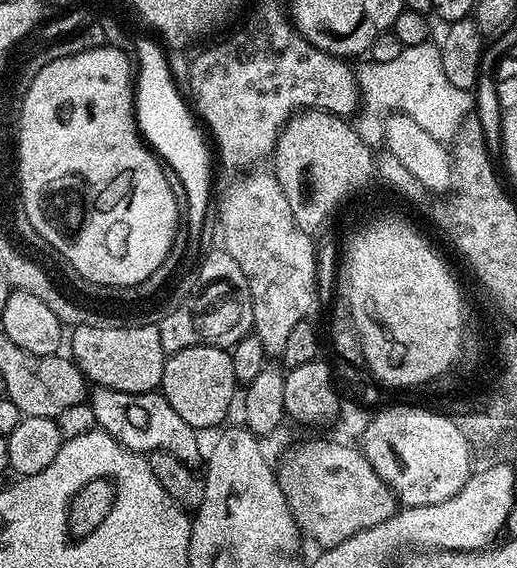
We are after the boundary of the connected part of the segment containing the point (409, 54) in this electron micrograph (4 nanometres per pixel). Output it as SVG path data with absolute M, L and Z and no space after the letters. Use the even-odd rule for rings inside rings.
M438 43L403 47L401 54L397 54L397 58L390 62L366 63L357 68L359 91L364 100L357 114L357 127L366 144L383 144L383 121L388 114L413 118L413 122L429 130L433 138L444 142L454 141L463 125L463 119L472 111L473 96L468 89L458 88L449 82L445 66L441 64L441 48Z

